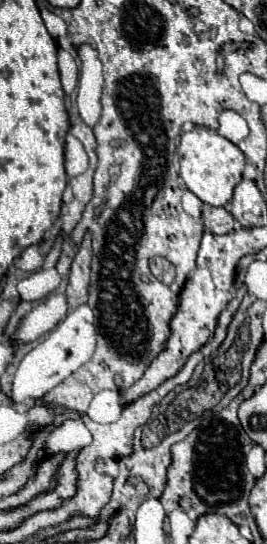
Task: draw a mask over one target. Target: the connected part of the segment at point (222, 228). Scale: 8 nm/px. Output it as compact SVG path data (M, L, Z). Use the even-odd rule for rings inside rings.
M208 204L202 206L202 220L204 228L210 230L212 234L228 234L236 226L234 216L226 208L214 208Z

